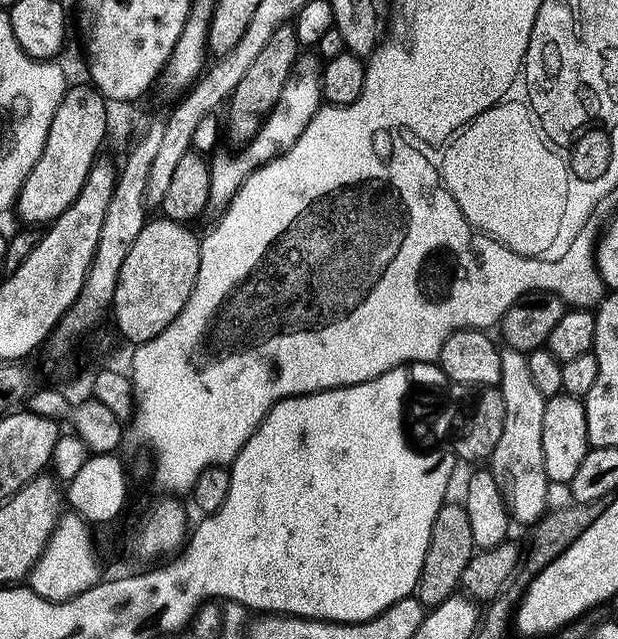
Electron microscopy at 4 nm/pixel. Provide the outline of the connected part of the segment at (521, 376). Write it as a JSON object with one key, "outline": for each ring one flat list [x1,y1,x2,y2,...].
{"outline":[[508,347,501,349,501,384,499,386,503,395,503,435,499,435,499,443,495,443,495,451,488,458,487,468,492,473,495,483,499,483,499,491,509,509,510,518,526,527,532,526,541,520,547,512,545,504,549,501,549,488,551,482,547,471,543,467,543,407,546,398,539,395,535,383,531,380,531,367,527,367,527,356]]}

